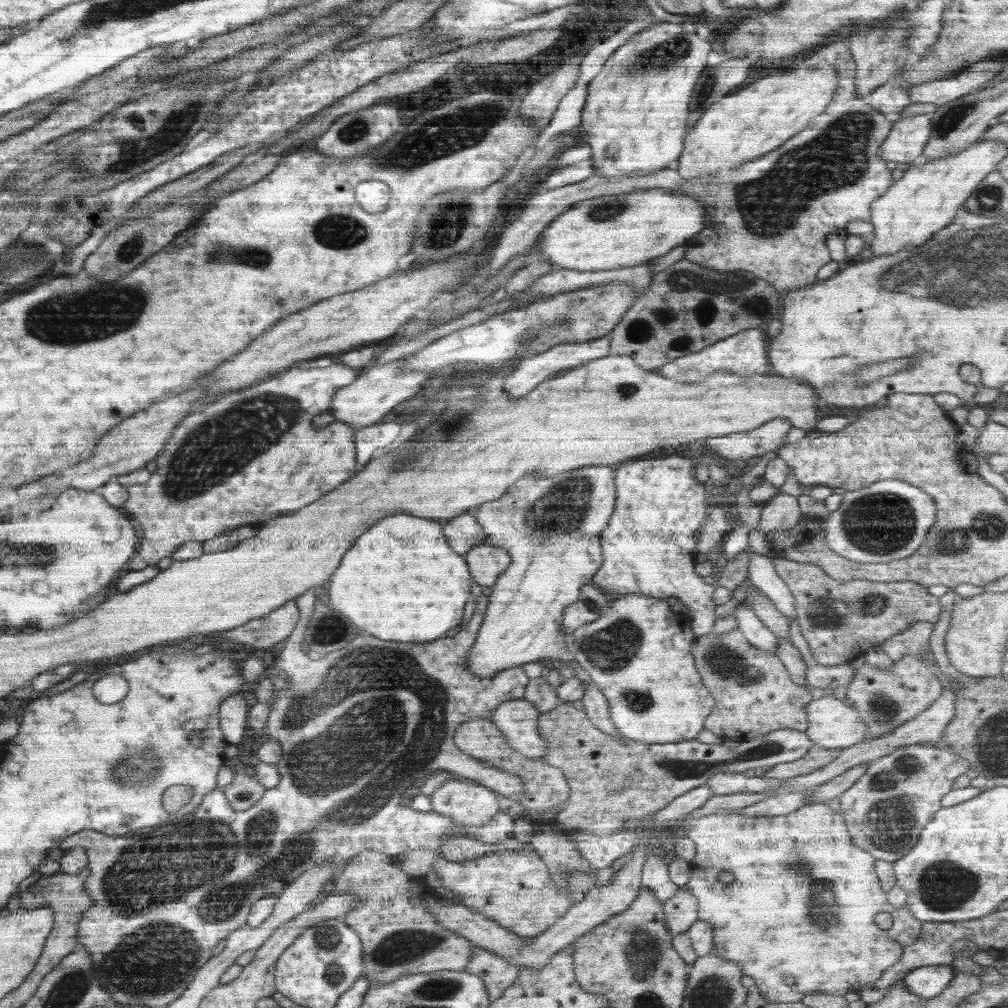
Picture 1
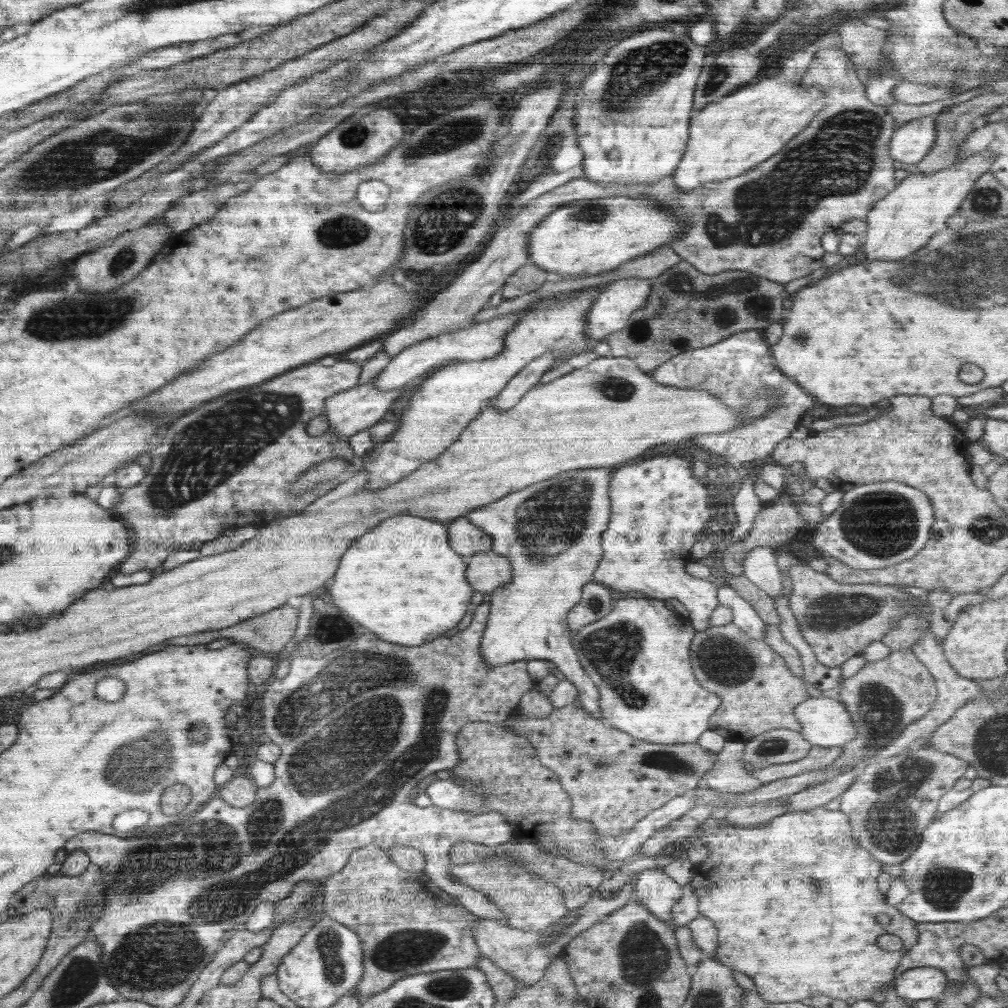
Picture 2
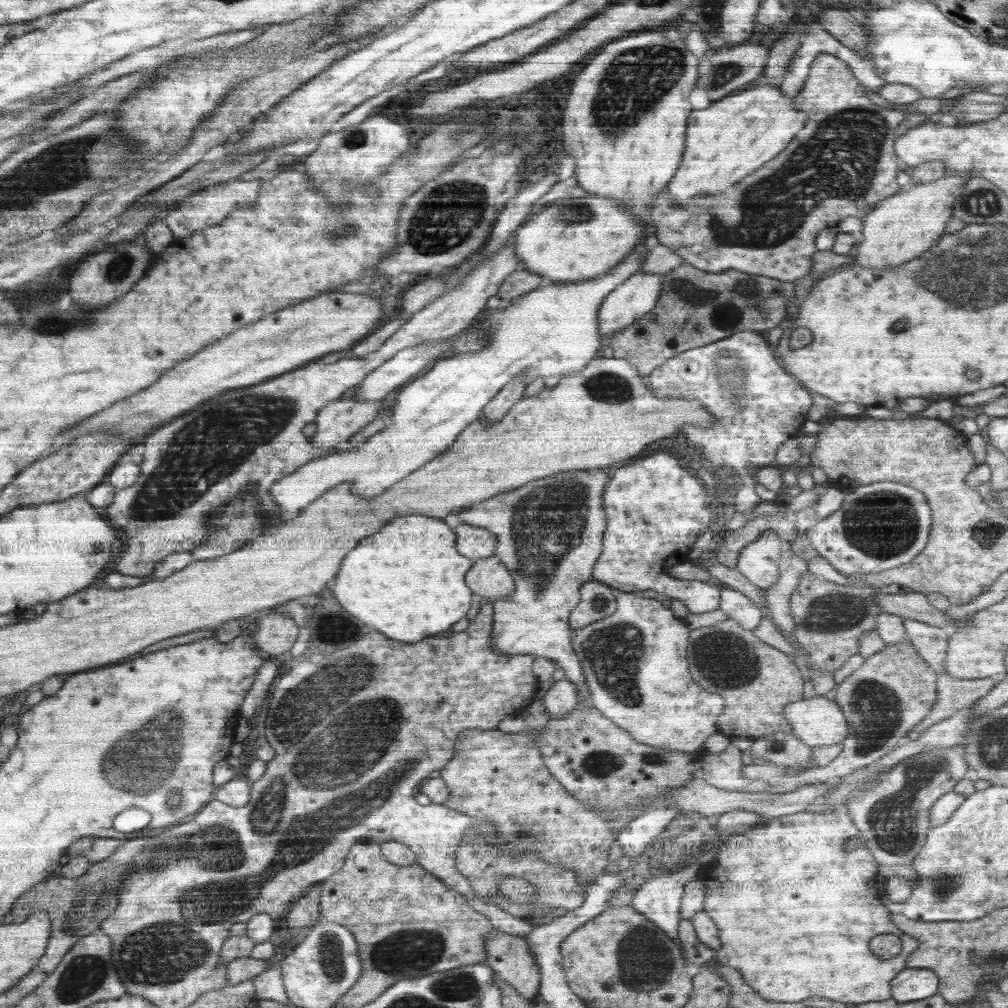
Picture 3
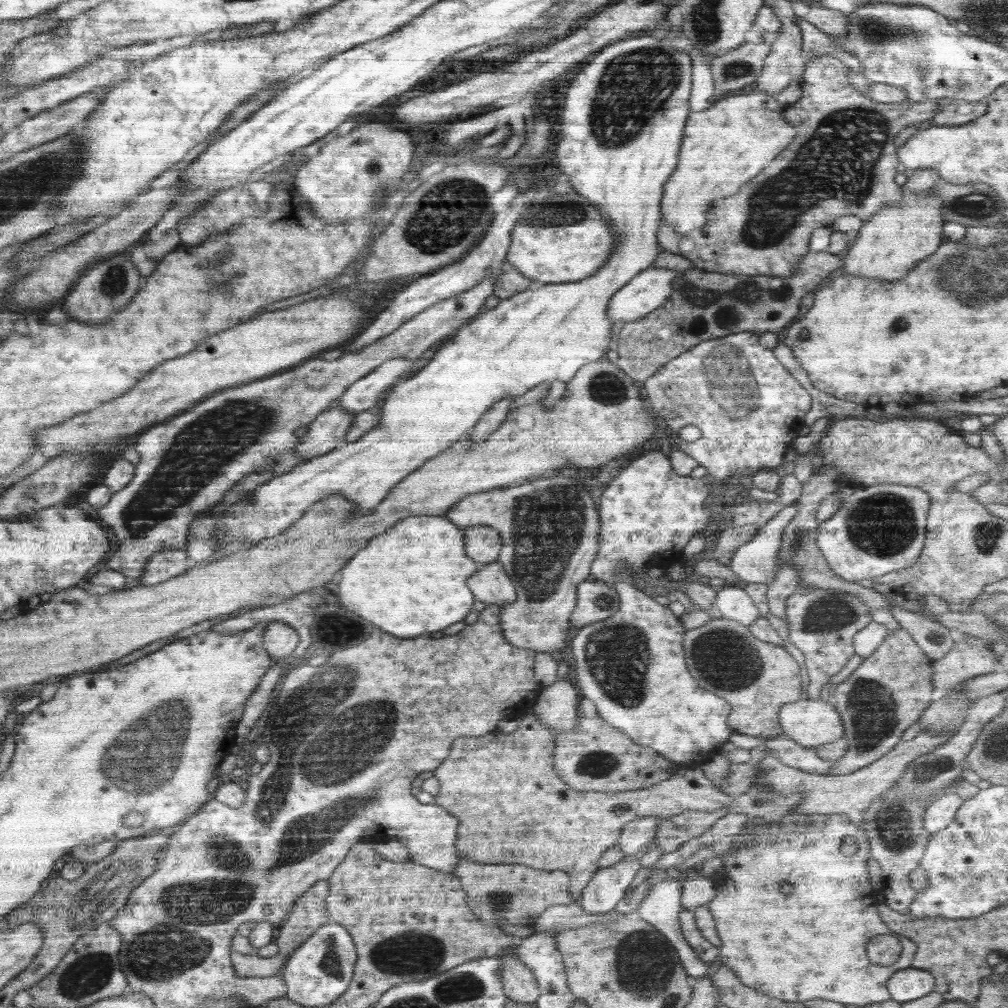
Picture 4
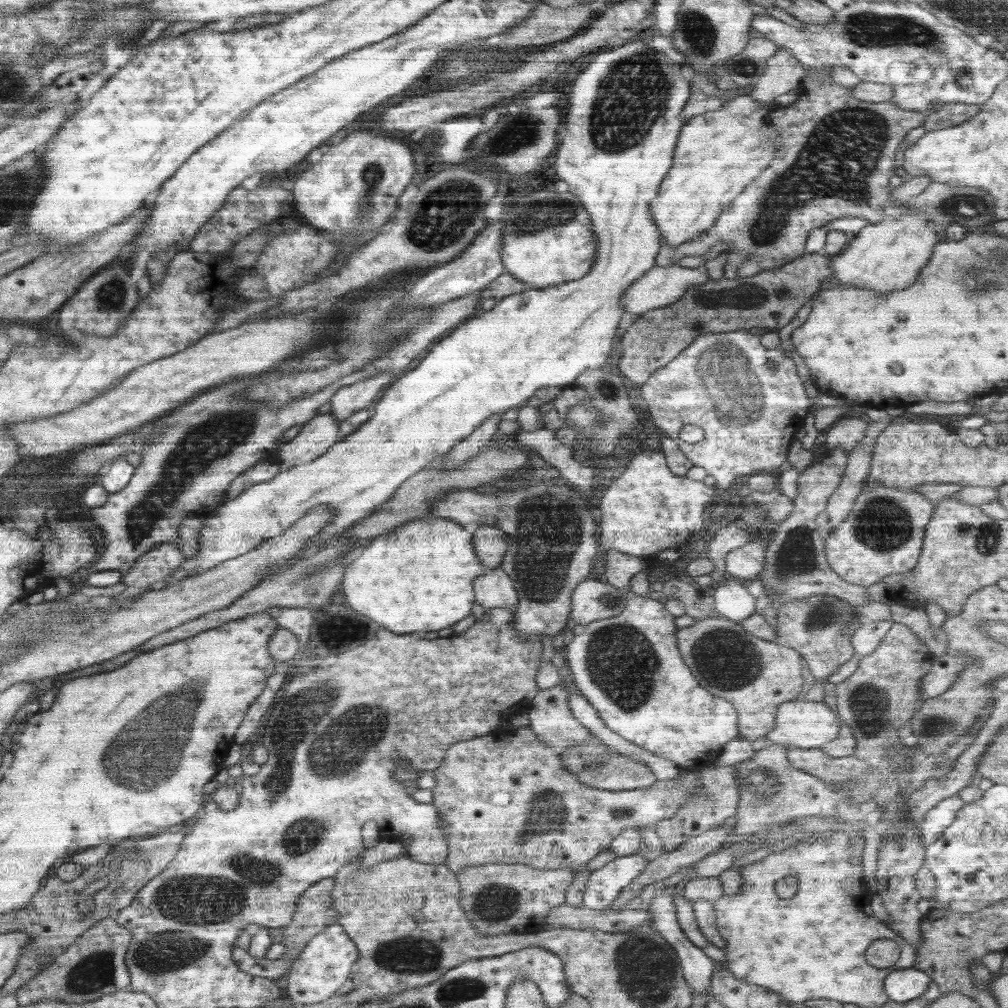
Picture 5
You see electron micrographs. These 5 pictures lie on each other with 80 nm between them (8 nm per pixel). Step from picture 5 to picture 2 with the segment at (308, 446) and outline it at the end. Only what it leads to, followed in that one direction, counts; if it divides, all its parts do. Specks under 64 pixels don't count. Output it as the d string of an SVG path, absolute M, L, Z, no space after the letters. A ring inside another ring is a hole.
M375 377L367 383L353 386L351 389L343 390L326 402L326 409L323 410L324 416L328 419L328 431L340 435L340 438L348 438L353 434L370 428L375 425L386 410L392 406L396 396L404 392L404 387L395 388L394 390L379 390L378 382Z

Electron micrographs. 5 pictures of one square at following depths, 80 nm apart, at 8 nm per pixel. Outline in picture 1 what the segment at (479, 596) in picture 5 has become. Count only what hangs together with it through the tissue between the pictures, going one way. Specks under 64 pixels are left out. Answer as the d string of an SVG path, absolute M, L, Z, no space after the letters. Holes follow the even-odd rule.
M487 540L476 544L476 547L467 553L465 558L471 566L472 578L475 578L476 584L481 587L493 587L512 562L508 551L492 546Z

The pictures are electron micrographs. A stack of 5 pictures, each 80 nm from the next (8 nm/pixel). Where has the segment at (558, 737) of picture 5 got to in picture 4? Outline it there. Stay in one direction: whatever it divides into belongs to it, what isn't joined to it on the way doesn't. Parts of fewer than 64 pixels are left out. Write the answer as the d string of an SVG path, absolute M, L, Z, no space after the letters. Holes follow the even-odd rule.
M563 678L550 686L543 687L539 698L533 703L533 713L538 720L555 734L556 730L575 730L577 728L577 702L580 701L580 691L578 688Z

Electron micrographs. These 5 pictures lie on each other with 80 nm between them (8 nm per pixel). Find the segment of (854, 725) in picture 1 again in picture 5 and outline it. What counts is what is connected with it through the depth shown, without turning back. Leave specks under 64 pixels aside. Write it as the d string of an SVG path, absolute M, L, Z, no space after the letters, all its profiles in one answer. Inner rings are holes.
M797 699L783 702L778 705L775 716L775 728L767 734L767 743L776 743L784 746L797 746L798 748L821 748L823 744L836 738L842 721L836 711L824 702L799 701Z

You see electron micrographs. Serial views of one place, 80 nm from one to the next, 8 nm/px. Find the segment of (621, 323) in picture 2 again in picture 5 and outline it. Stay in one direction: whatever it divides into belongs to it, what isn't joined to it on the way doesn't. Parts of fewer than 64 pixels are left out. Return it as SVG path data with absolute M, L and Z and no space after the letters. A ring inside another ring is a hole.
M680 265L652 267L642 278L636 279L622 295L621 307L625 310L626 321L637 318L648 311L654 311L657 308L670 305L686 293L686 289L691 286L699 286L709 279L707 270L703 267L684 268Z

